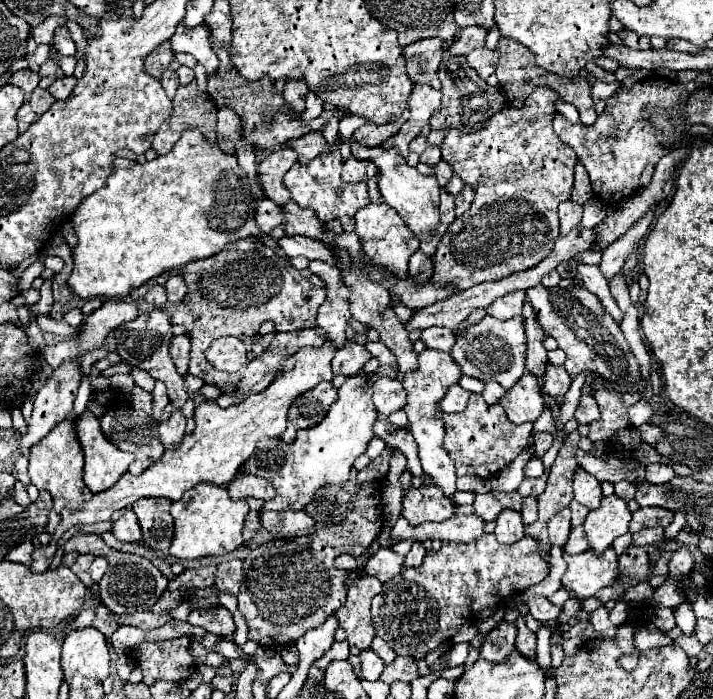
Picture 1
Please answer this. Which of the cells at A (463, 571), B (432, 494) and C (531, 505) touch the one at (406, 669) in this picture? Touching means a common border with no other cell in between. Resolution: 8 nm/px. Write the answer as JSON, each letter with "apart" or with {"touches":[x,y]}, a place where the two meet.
{"A":{"touches":[408,654]},"B":"apart","C":"apart"}

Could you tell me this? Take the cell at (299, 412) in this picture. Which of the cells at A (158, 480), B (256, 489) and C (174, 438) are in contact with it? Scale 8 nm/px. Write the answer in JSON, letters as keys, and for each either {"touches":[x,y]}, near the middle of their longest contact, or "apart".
{"A":{"touches":[295,399]},"B":"apart","C":"apart"}

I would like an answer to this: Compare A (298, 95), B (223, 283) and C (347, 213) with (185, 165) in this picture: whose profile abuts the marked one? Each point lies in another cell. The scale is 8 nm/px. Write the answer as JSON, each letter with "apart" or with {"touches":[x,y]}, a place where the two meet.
{"A":"apart","B":{"touches":[221,250]},"C":"apart"}

